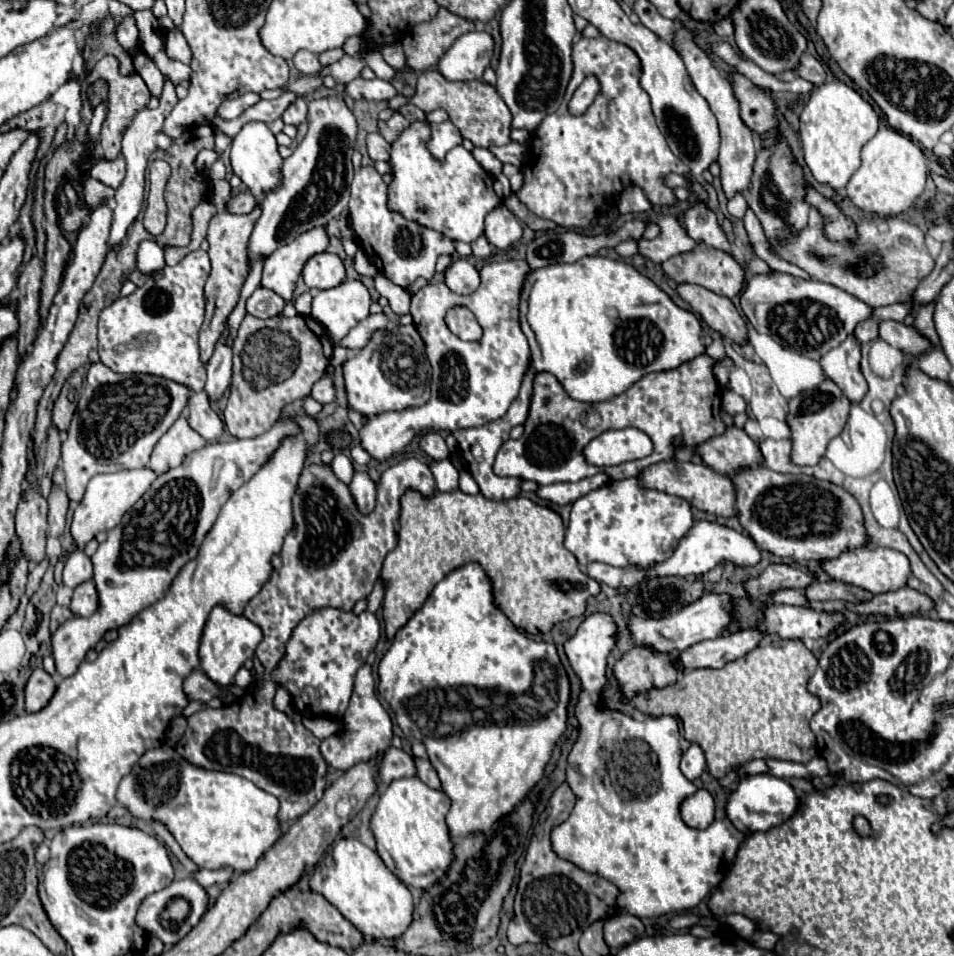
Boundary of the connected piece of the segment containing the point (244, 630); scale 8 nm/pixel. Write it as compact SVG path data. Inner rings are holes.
M217 604L207 618L203 638L201 638L201 648L199 648L201 670L205 674L209 674L209 678L213 678L213 682L217 682L221 686L229 686L233 682L235 672L245 664L245 660L253 658L255 648L259 646L261 640L263 640L263 632L257 624L253 624L245 616L233 614L225 606Z

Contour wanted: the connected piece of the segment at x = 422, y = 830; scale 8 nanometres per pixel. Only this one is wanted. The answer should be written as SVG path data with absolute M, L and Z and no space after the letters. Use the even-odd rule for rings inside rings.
M417 776L393 780L381 792L371 816L371 830L377 840L377 854L389 866L389 870L393 870L393 874L397 874L397 878L401 878L401 882L405 882L407 886L425 890L425 886L433 886L433 882L437 882L437 878L445 874L445 866L449 866L449 858L453 858L453 842L445 826L447 812L447 794L443 790L425 786Z

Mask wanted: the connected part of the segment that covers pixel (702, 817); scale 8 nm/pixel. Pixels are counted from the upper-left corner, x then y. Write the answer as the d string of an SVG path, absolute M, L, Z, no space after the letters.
M699 788L695 794L681 802L681 818L693 828L705 828L713 822L713 798L707 790Z

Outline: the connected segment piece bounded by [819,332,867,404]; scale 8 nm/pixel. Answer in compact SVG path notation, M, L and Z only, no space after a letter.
M851 332L841 346L833 348L829 354L825 354L825 358L819 360L827 376L843 390L843 394L853 404L859 404L867 394L867 382L859 370L859 346L861 344Z

